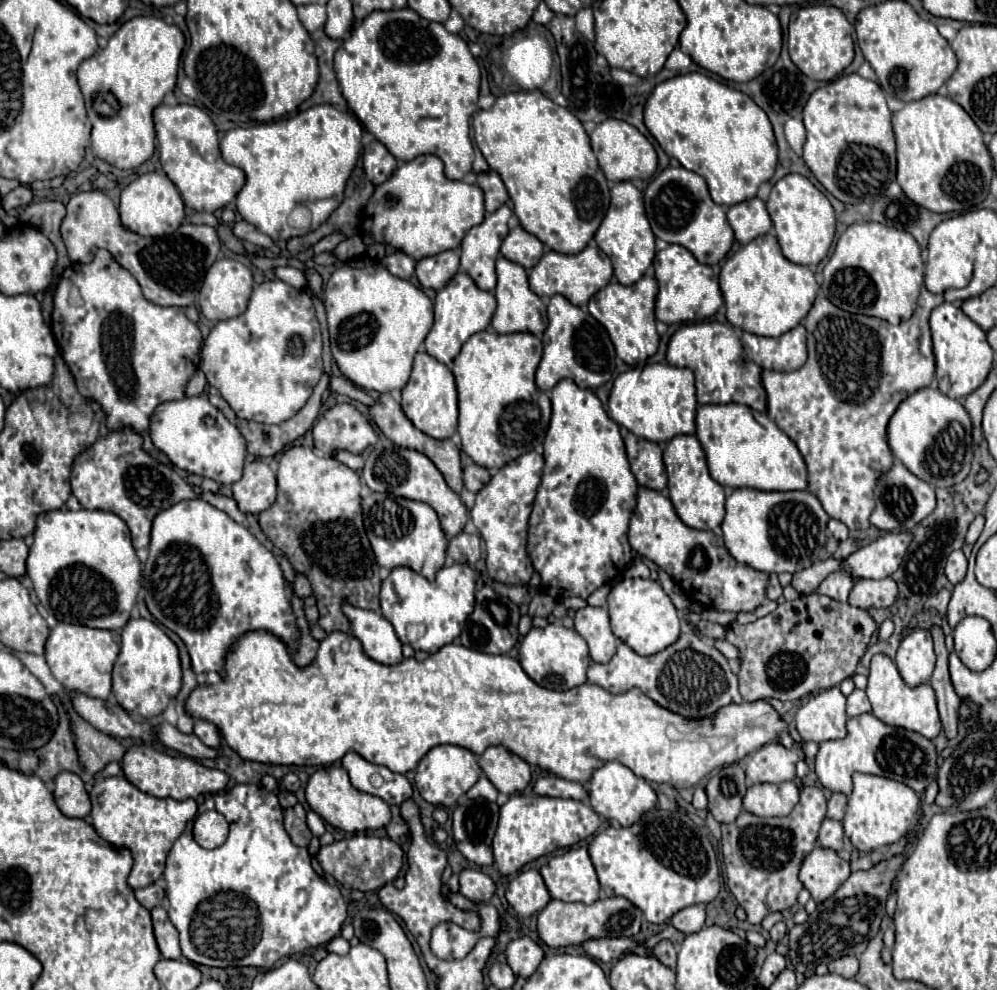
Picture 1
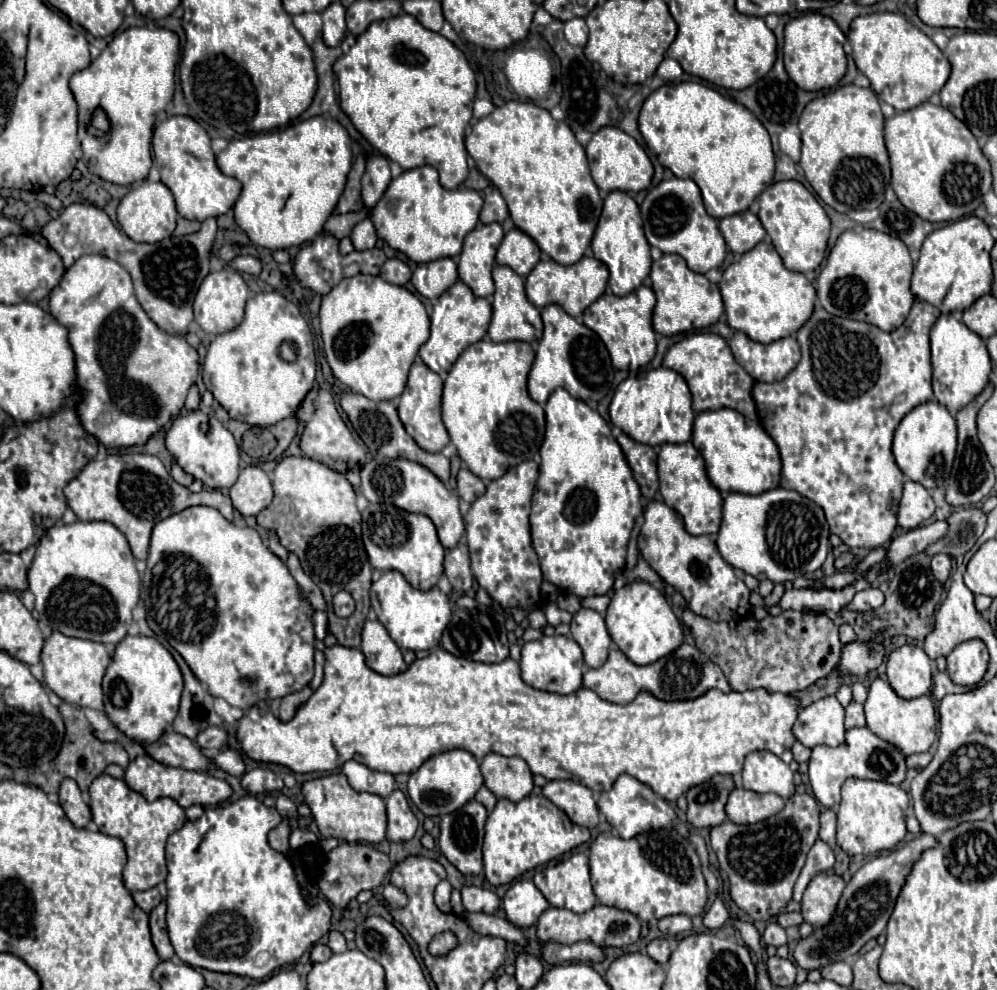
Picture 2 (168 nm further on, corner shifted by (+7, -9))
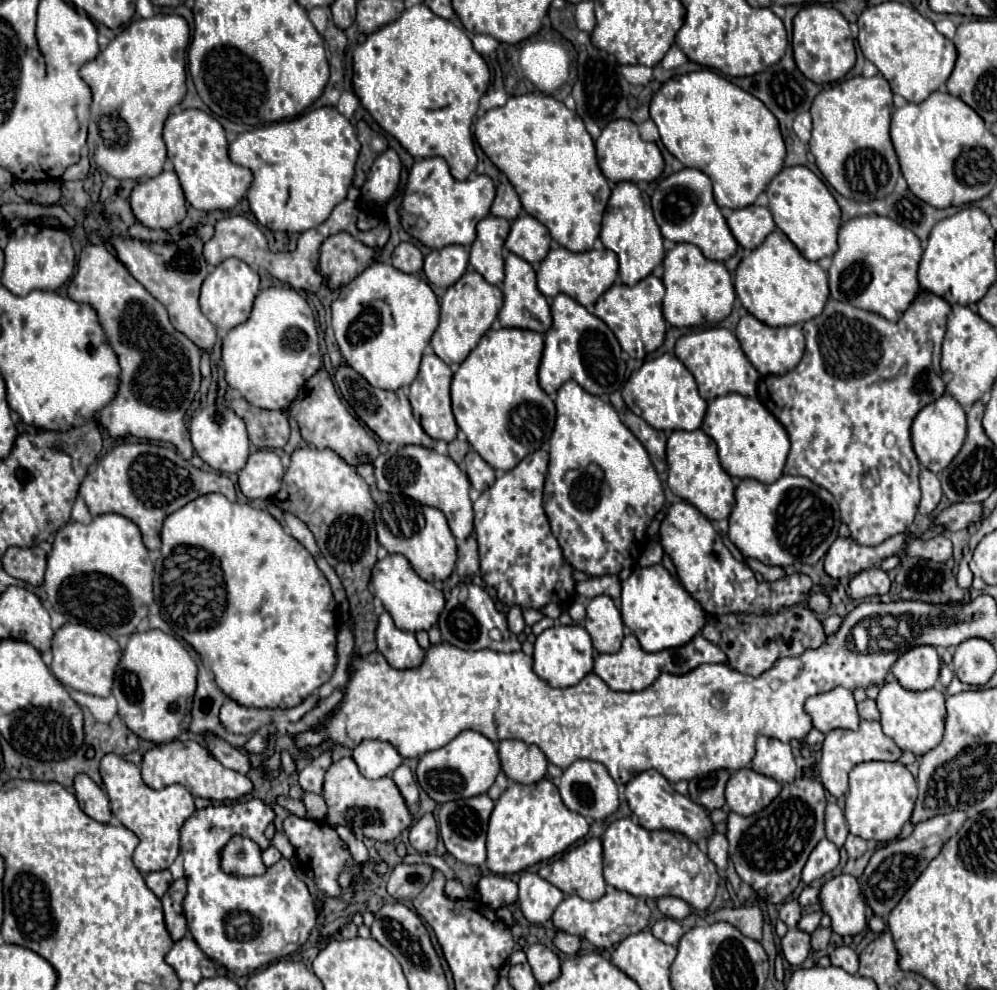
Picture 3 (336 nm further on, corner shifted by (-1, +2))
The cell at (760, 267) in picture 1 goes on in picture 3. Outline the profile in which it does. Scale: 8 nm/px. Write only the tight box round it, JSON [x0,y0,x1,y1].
[734,231,828,327]

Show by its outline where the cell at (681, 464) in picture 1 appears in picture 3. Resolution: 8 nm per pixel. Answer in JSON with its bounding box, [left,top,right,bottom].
[666,429,734,521]

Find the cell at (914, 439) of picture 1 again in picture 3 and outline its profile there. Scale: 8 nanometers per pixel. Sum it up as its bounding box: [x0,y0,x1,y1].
[912,395,966,473]

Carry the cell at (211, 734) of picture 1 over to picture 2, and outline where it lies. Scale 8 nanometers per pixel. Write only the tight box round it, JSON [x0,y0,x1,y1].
[196,726,226,750]

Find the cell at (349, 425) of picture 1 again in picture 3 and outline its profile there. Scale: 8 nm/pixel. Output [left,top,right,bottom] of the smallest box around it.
[286,369,380,465]

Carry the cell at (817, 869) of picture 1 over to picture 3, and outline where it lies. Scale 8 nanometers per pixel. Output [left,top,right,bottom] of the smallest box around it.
[822,875,866,937]

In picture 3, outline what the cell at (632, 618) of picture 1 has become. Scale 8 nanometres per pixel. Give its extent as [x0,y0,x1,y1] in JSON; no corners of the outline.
[622,565,706,651]

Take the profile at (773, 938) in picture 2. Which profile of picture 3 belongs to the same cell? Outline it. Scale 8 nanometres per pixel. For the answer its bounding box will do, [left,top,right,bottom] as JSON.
[780,899,802,927]

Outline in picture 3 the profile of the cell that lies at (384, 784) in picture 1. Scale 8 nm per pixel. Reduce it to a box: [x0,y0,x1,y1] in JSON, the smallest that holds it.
[354,739,402,779]

